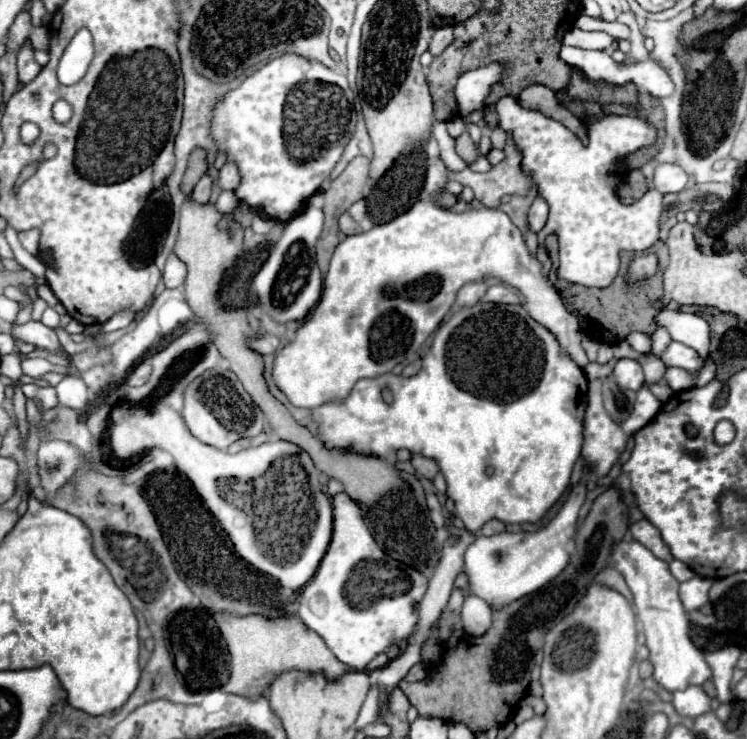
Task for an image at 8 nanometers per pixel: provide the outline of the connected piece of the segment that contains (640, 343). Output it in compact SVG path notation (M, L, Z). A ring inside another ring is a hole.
M629 333L627 341L639 353L649 353L651 351L651 337L645 335L645 333Z

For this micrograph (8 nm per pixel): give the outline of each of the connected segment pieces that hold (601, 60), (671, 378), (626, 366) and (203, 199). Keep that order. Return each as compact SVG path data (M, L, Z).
M561 47L559 57L569 65L579 69L589 81L603 81L603 83L613 83L613 85L627 85L635 83L639 91L647 91L653 97L669 97L675 91L673 81L669 75L651 59L639 61L639 63L617 63L609 51L589 51L589 49L579 49L579 47Z
M669 367L667 373L665 373L665 379L669 383L669 387L677 393L677 391L685 391L685 389L691 389L695 385L695 379L697 375L689 375L685 373L683 369L675 369L675 367Z
M619 359L613 367L613 377L621 389L639 391L643 387L643 369L633 359Z
M203 175L201 177L201 181L195 185L195 189L193 189L193 193L191 193L191 199L195 201L195 203L207 203L209 201L209 195L211 195L211 177L207 177L207 175Z

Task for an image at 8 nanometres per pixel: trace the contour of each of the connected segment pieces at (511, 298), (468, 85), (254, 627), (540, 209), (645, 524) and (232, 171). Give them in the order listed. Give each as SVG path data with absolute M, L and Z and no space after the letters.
M493 285L493 287L489 287L487 293L485 293L485 297L483 297L483 301L493 301L493 303L513 303L513 305L521 303L521 301L519 301L519 295L517 295L513 289L505 287L505 285Z
M491 63L481 69L467 71L465 75L459 77L455 87L455 97L463 119L477 123L483 117L485 113L483 99L487 97L491 85L501 81L501 77L503 77L503 65L499 63Z
M213 615L219 631L227 643L231 653L231 677L225 685L225 693L241 695L241 697L261 697L279 673L287 673L287 669L303 669L307 673L323 673L327 681L337 681L343 673L351 671L343 665L325 641L311 629L307 629L297 617L283 619L267 619L261 615L233 617L233 615Z
M537 197L535 201L533 201L533 205L531 205L531 209L529 209L529 229L533 231L533 233L539 233L541 229L543 229L543 225L545 225L545 221L547 221L547 203L541 199L541 197Z
M641 519L641 521L635 521L631 527L629 527L631 535L635 541L639 541L641 545L645 545L655 557L663 559L663 561L671 561L673 555L669 551L669 547L661 541L661 533L657 527L653 527L647 519Z
M225 163L219 171L219 179L217 179L217 185L223 189L223 191L231 191L235 189L239 183L239 173L237 173L237 167L233 163Z

